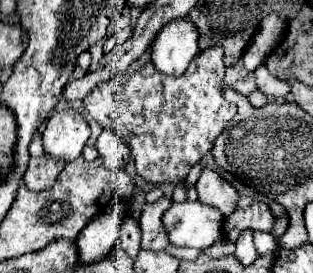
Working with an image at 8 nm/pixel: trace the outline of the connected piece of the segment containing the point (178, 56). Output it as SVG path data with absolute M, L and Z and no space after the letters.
M185 17L173 19L161 29L161 33L157 33L153 41L151 61L161 73L181 75L191 59L199 53L197 41L199 29L197 25L193 25L193 21Z

